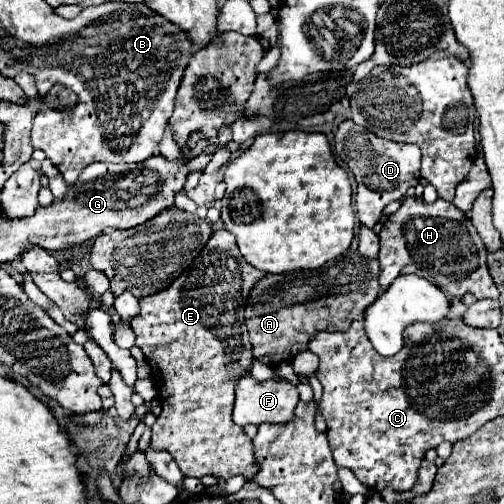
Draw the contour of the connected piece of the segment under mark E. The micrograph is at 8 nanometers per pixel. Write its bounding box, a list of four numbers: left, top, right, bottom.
[131,231,265,481]

